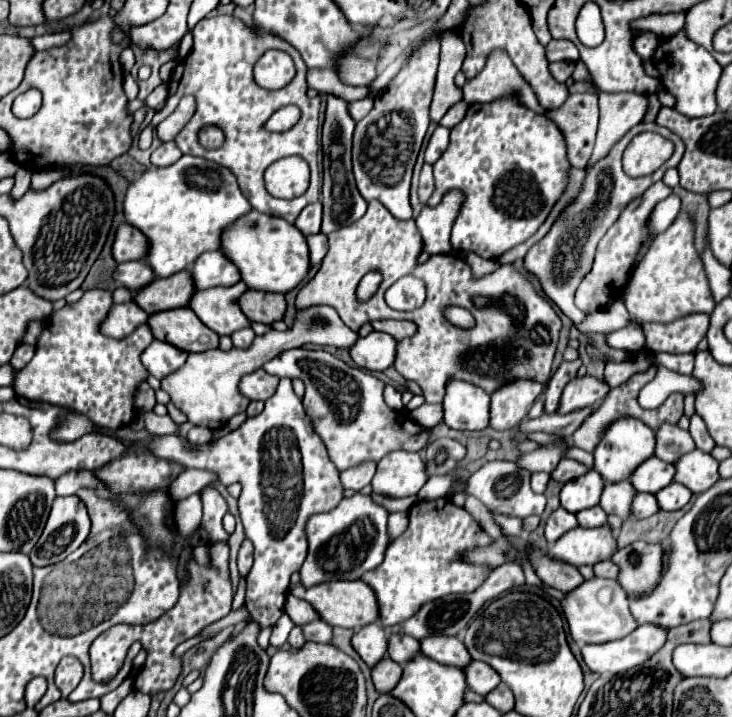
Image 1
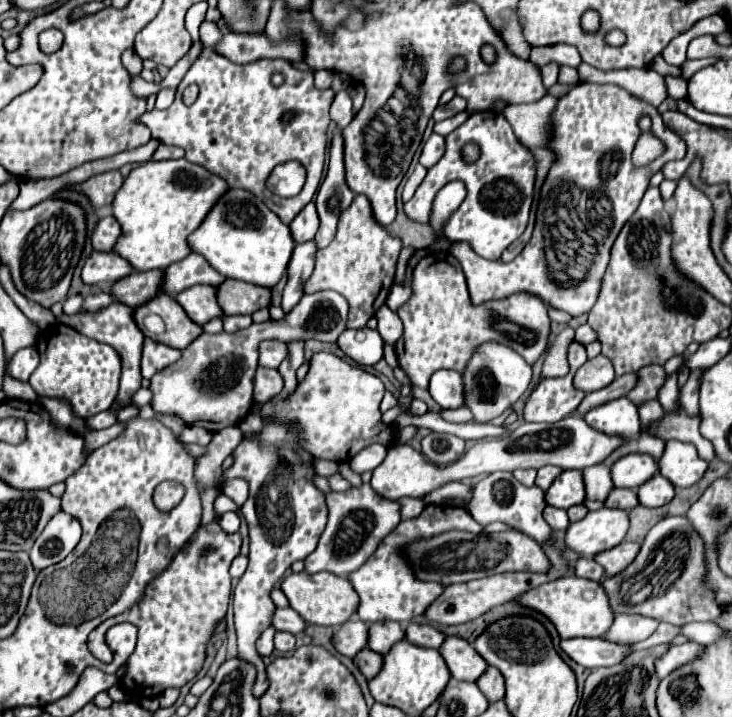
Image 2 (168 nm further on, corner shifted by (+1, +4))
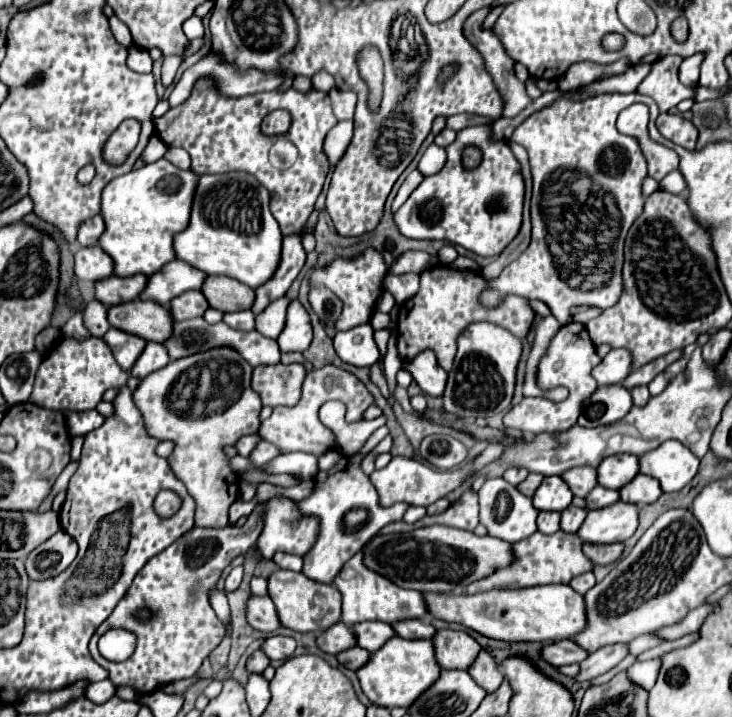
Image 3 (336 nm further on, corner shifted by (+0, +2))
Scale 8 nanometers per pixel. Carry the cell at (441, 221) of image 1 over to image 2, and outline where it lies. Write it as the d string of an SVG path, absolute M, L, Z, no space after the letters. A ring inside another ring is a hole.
M455 180L455 182L449 182L443 190L439 190L437 198L435 198L435 206L433 206L433 224L431 228L437 232L439 240L435 242L433 248L447 248L449 242L445 240L445 236L441 236L441 224L451 216L451 212L455 208L461 206L461 200L465 198L465 184Z

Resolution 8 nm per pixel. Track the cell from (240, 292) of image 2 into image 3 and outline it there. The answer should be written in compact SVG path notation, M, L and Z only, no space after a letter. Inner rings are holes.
M208 276L202 294L208 304L220 312L238 312L254 304L254 290L228 276Z

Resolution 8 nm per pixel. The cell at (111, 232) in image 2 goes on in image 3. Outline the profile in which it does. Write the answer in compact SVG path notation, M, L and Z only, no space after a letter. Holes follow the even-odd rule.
M94 216L94 218L86 220L86 222L80 226L76 240L78 240L80 246L94 246L104 230L106 230L106 226L104 226L102 216Z

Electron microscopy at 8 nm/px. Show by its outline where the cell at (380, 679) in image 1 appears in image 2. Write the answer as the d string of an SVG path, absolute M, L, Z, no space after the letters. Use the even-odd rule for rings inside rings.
M363 648L361 652L357 652L357 656L353 658L355 666L361 670L361 674L371 680L371 676L375 676L379 670L381 670L381 664L383 664L383 658L381 654L369 650L369 648Z

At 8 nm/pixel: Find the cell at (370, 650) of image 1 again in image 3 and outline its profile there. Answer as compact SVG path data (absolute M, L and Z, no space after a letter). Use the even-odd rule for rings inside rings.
M338 622L328 630L324 630L316 642L318 642L318 648L326 654L340 654L342 650L348 650L350 646L356 644L354 632L344 622Z

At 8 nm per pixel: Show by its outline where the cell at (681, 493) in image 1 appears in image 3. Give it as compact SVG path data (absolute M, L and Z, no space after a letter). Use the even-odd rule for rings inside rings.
M638 474L638 478L634 478L632 482L620 488L622 502L632 502L638 506L656 502L660 496L662 496L662 488L658 486L658 480L644 474Z

